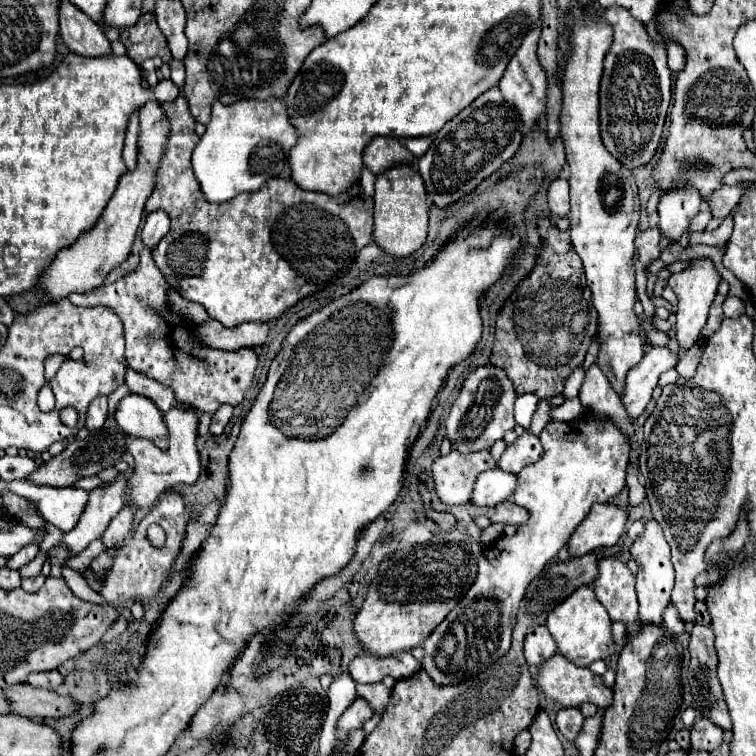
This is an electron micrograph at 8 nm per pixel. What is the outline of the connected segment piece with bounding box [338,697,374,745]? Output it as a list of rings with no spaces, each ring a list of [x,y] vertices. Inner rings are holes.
[[[356,697],[354,703],[338,719],[338,739],[340,739],[340,745],[344,745],[344,741],[346,741],[350,731],[360,729],[372,715],[374,715],[374,711],[372,711],[370,703],[366,699],[362,699],[362,697]]]

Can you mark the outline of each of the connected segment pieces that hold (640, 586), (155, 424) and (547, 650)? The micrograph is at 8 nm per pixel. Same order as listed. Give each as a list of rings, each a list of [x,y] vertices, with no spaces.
[[[650,519],[644,525],[642,535],[632,543],[630,547],[632,559],[638,563],[638,573],[636,573],[636,593],[638,593],[638,603],[640,603],[640,621],[642,625],[662,625],[662,613],[666,605],[670,603],[670,593],[674,587],[674,569],[670,563],[670,547],[662,535],[660,525]]]
[[[126,395],[116,409],[118,427],[132,437],[146,437],[160,449],[168,449],[168,429],[164,425],[164,413],[154,401],[140,395]]]
[[[536,625],[530,629],[524,641],[524,655],[526,661],[534,667],[540,667],[548,657],[556,653],[556,641],[552,641],[552,635],[548,633],[546,625]]]

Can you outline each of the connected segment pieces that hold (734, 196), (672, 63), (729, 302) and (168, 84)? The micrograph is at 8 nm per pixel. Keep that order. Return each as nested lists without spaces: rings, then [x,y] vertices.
[[[722,185],[720,189],[716,189],[716,193],[712,193],[712,199],[706,201],[712,217],[726,219],[730,211],[738,205],[742,193],[744,193],[742,185]]]
[[[664,41],[664,43],[666,43],[666,49],[668,49],[668,67],[676,75],[684,67],[684,61],[686,61],[684,49],[674,41]]]
[[[726,297],[724,301],[724,317],[740,317],[744,315],[744,303],[738,297]]]
[[[160,81],[156,87],[154,87],[154,95],[156,99],[162,103],[162,101],[172,101],[176,99],[180,93],[180,89],[172,83],[172,81]]]

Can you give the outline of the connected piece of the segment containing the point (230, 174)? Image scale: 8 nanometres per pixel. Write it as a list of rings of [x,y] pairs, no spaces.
[[[244,99],[232,105],[214,101],[212,119],[192,153],[192,169],[202,197],[210,203],[224,203],[238,193],[258,191],[272,177],[274,167],[288,167],[288,151],[294,143],[296,129],[290,125],[286,105],[280,99]]]

